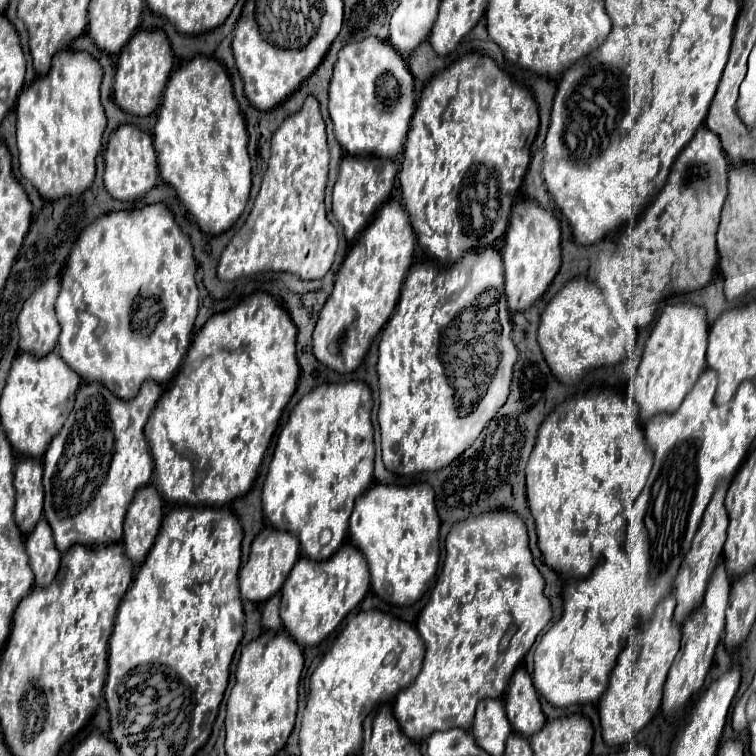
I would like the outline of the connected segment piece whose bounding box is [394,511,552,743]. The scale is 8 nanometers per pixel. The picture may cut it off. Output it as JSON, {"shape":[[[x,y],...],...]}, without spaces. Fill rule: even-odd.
{"shape":[[[490,511],[490,513],[482,513],[482,515],[476,515],[476,517],[468,517],[464,521],[458,521],[452,531],[448,533],[446,537],[446,559],[444,559],[444,567],[442,567],[442,573],[432,589],[432,595],[430,595],[430,601],[428,605],[422,609],[420,617],[418,617],[418,633],[422,635],[424,639],[424,645],[426,645],[426,657],[424,657],[424,665],[422,665],[422,671],[420,675],[416,677],[416,681],[408,687],[408,689],[402,689],[398,695],[396,695],[396,701],[394,701],[394,717],[396,721],[400,723],[402,731],[406,733],[408,739],[412,739],[414,743],[422,743],[426,741],[434,731],[444,731],[444,729],[452,729],[452,727],[460,727],[464,731],[470,731],[472,729],[472,721],[474,721],[474,713],[476,713],[476,705],[478,701],[482,699],[500,699],[502,693],[506,691],[508,687],[508,681],[512,677],[512,673],[516,671],[516,667],[522,663],[524,655],[528,653],[528,649],[532,647],[532,643],[536,641],[536,637],[540,635],[540,631],[548,625],[548,621],[552,619],[552,603],[548,601],[548,597],[544,595],[544,579],[540,575],[540,571],[536,569],[534,561],[532,561],[532,553],[528,549],[528,533],[526,533],[526,525],[524,521],[514,513],[514,511]],[[514,629],[508,645],[500,645],[504,635]]]}

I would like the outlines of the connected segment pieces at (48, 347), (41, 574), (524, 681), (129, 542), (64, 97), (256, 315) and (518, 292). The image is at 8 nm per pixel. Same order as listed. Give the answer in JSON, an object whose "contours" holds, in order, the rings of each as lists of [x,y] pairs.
{"contours":[[[[48,279],[24,303],[18,317],[20,351],[28,351],[36,357],[44,357],[56,347],[60,335],[60,325],[54,313],[58,291],[60,291],[58,279]]],[[[40,519],[34,531],[28,535],[26,553],[36,575],[36,587],[48,587],[58,573],[60,551],[56,549],[52,529],[44,519]]],[[[524,667],[514,673],[510,687],[504,695],[504,703],[508,721],[516,733],[530,737],[544,727],[546,717],[542,713],[538,693],[532,685],[532,677]]],[[[150,483],[142,487],[128,507],[124,519],[124,553],[134,565],[142,565],[154,545],[156,533],[162,523],[162,499],[156,487]]],[[[66,49],[56,53],[50,73],[38,77],[18,97],[16,135],[20,171],[48,201],[84,193],[94,183],[96,157],[106,129],[100,83],[102,67],[98,61],[84,51]]],[[[254,293],[238,307],[212,315],[194,337],[172,385],[160,397],[146,425],[156,467],[156,487],[166,501],[222,507],[250,491],[262,457],[278,427],[284,407],[296,391],[300,365],[296,359],[296,325],[276,297]]],[[[520,201],[512,207],[510,225],[504,237],[502,261],[506,269],[504,293],[510,313],[520,313],[530,309],[550,287],[552,279],[560,269],[560,227],[552,213],[538,207],[536,201]]]]}

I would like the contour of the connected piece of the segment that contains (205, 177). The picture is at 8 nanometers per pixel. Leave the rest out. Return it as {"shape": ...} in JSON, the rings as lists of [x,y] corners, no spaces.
{"shape":[[[194,57],[186,65],[178,67],[164,91],[162,105],[158,109],[158,121],[154,127],[154,147],[158,153],[158,169],[162,179],[174,187],[178,199],[186,211],[198,223],[198,227],[216,237],[230,229],[242,215],[250,187],[252,187],[252,163],[248,155],[248,131],[240,107],[232,93],[232,83],[226,69],[216,59]]]}

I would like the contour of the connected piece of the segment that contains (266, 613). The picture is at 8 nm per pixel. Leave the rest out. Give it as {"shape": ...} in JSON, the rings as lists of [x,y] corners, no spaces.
{"shape":[[[278,593],[264,603],[264,607],[262,607],[262,627],[264,627],[264,631],[276,633],[276,631],[282,629],[282,621],[278,617],[278,605],[280,605]]]}

